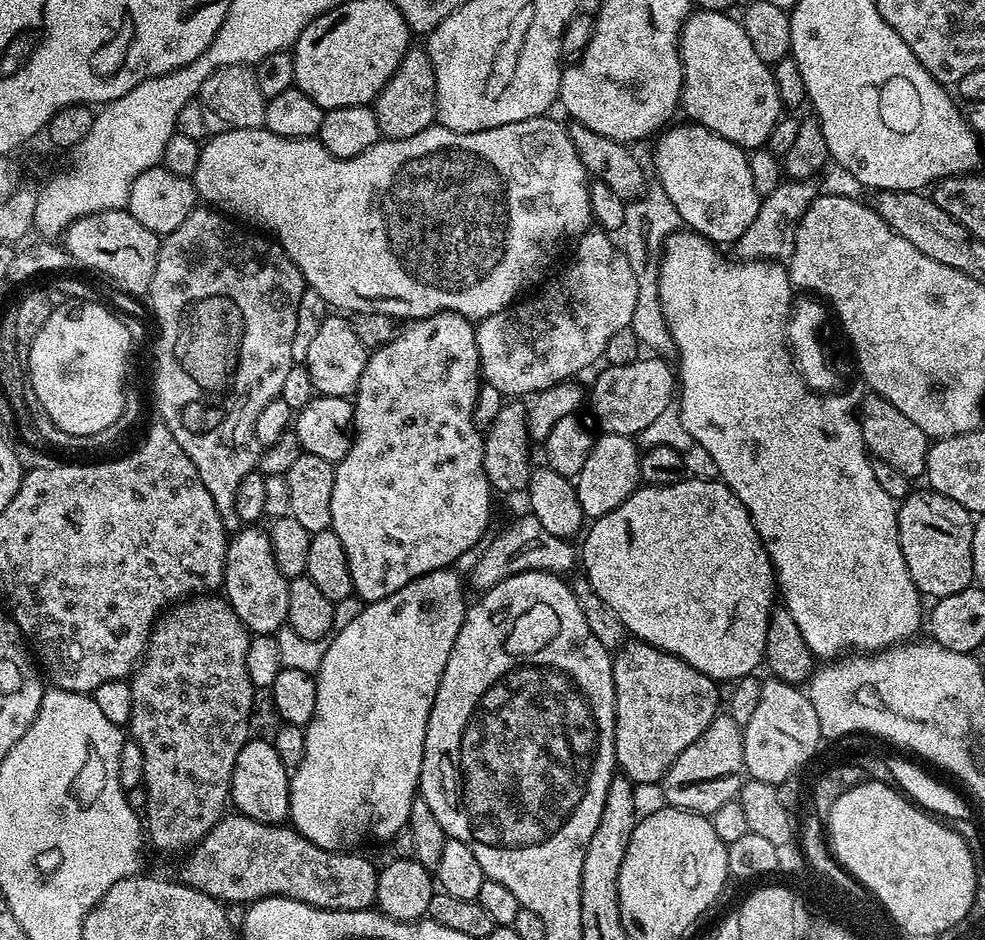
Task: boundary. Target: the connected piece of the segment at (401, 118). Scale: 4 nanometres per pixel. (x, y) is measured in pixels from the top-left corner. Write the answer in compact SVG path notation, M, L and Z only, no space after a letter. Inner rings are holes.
M409 47L398 70L376 96L372 107L375 110L381 137L388 140L401 141L402 138L413 137L414 134L421 133L435 123L436 83L433 63L430 62L427 49Z

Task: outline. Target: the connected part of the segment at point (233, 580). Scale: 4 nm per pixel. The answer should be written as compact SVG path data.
M241 527L229 539L222 592L234 614L238 614L248 627L249 633L271 637L285 627L290 606L288 581L289 577L278 570L278 562L274 562L274 550L270 550L270 538L263 527Z

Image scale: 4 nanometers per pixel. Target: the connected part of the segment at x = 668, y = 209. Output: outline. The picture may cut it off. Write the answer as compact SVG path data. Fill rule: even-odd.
M658 186L645 191L642 198L626 203L625 222L618 231L618 243L624 249L626 262L634 270L634 279L638 282L638 303L634 305L634 318L630 327L639 343L649 348L653 357L669 362L677 359L674 338L668 332L664 311L660 305L658 282L660 281L660 258L664 255L664 244L669 236L681 227L682 221L674 202Z

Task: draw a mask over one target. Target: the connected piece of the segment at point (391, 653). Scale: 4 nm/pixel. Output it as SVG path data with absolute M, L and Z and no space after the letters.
M439 568L428 572L425 576L414 578L406 586L402 586L402 590L381 600L365 603L362 614L358 614L358 618L354 618L354 622L343 625L327 641L328 649L320 663L319 672L315 673L318 702L314 706L314 718L304 728L306 754L299 766L291 769L288 782L290 786L288 814L291 827L310 842L323 848L329 848L332 852L356 850L361 847L359 844L363 840L391 841L407 825L410 818L410 806L418 799L422 754L426 742L426 722L430 718L430 710L434 706L434 698L438 694L438 682L442 682L442 670L446 666L446 658L450 658L450 650L454 650L454 638L458 638L458 630L462 630L464 621L466 603L464 604L464 584L460 580L463 580L461 573L452 568Z

